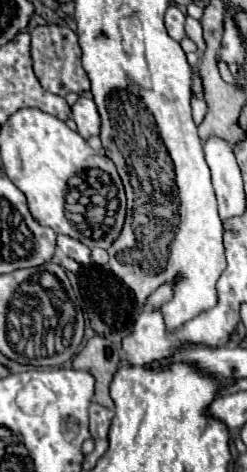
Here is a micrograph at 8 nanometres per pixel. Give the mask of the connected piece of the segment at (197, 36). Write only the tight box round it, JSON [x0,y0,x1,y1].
[186,16,206,52]

